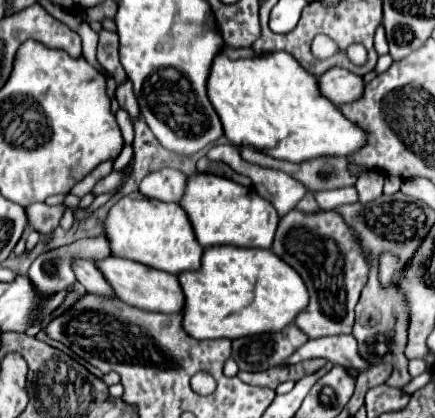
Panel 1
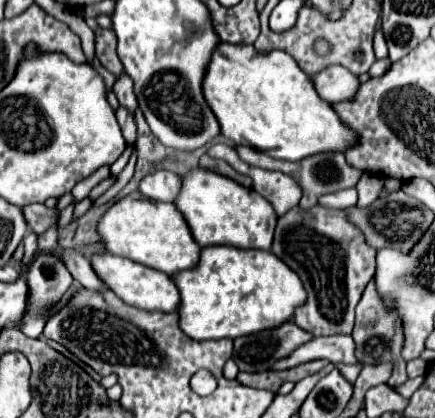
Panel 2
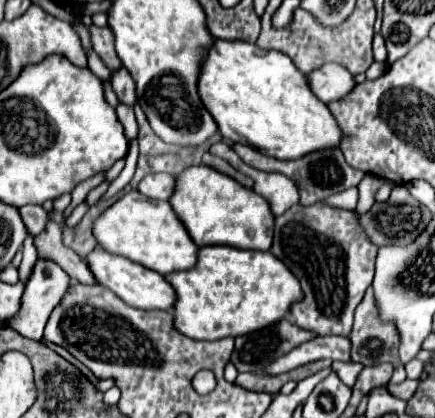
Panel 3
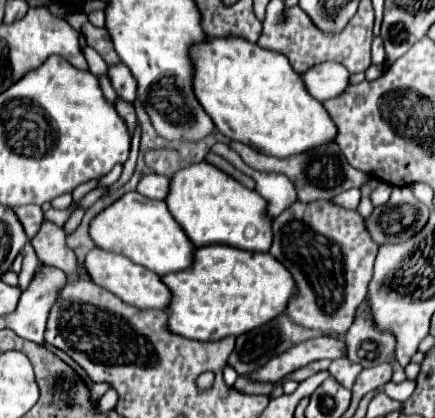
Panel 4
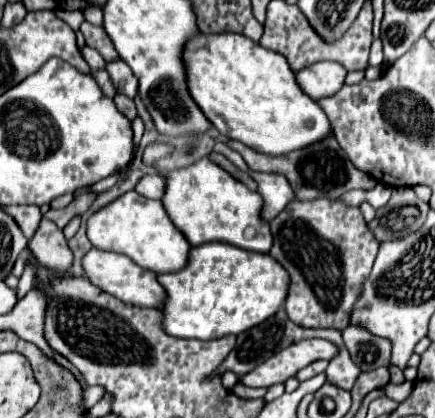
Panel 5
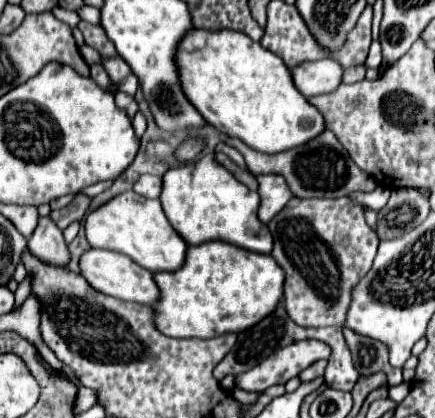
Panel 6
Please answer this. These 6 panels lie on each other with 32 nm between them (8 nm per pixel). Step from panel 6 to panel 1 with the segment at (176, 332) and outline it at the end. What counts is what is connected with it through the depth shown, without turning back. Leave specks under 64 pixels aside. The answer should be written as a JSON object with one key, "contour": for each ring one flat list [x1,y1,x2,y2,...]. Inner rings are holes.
{"contour":[[212,246,204,250,200,270,178,276,184,288,184,330,200,340,244,338,280,332,308,308,310,294,300,274,272,250]]}

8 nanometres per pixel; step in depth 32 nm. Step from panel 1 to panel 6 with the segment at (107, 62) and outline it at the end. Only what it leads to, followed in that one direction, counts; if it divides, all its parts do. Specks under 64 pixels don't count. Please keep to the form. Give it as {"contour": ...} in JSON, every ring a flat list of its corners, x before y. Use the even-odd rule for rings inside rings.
{"contour":[[80,22,78,28,84,34,86,44,92,46,94,50,98,50,100,56,104,56,104,58,114,58,116,56,114,44,108,40,108,36,106,36,106,32,104,32,102,26,94,26,94,24,88,24,88,22]]}

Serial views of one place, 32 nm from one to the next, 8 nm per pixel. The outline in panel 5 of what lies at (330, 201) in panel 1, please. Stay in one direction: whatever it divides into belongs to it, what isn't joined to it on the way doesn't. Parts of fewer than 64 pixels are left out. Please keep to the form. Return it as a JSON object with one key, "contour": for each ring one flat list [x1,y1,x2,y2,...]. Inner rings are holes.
{"contour":[[350,190,340,196,340,200,346,206,360,206,360,202,366,202,366,198,368,198,368,192,364,192,364,190]]}

